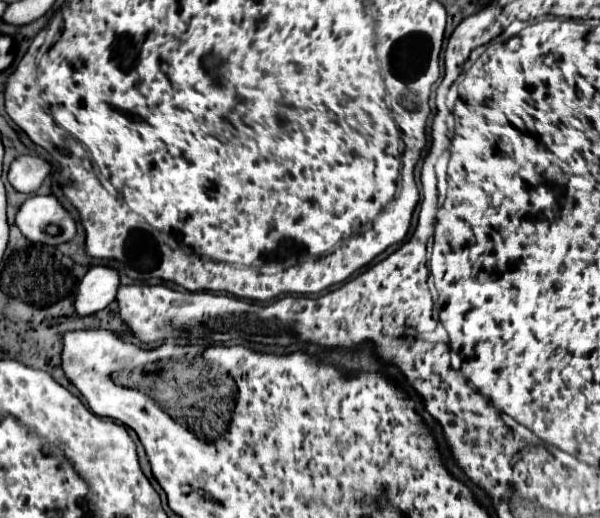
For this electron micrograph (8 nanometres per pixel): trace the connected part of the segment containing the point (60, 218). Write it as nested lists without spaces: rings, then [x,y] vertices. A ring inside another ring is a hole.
[[[30,196],[16,214],[20,232],[32,242],[64,244],[76,236],[78,222],[56,196]]]

